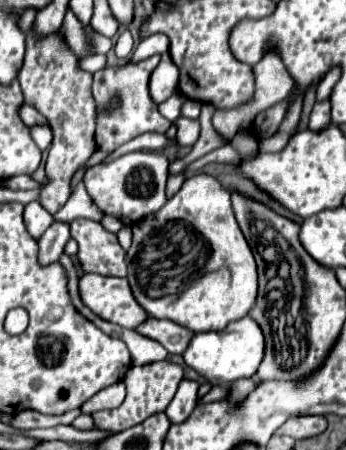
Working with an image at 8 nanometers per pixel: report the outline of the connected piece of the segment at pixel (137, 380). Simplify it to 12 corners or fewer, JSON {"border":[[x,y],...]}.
{"border":[[174,362],[132,366],[126,400],[94,412],[100,430],[120,432],[164,412],[182,368]]}

